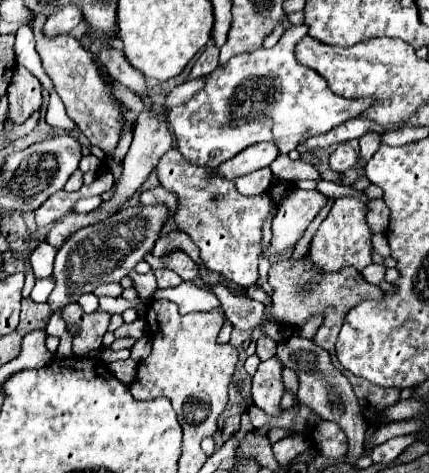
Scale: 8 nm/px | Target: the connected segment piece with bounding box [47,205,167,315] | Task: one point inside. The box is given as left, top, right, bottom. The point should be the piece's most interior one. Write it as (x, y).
(105, 253)

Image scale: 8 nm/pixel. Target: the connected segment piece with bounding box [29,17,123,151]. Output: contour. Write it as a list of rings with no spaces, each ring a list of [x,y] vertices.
[[[37,17],[31,19],[29,27],[33,29],[35,49],[37,49],[37,55],[41,57],[43,69],[49,75],[49,79],[53,81],[57,95],[65,103],[67,115],[77,123],[77,127],[91,141],[91,145],[97,145],[103,151],[115,149],[123,121],[119,121],[119,113],[115,113],[115,105],[111,105],[111,101],[115,101],[115,97],[103,85],[93,55],[87,49],[83,49],[81,43],[73,35],[47,37],[43,33],[43,25]]]

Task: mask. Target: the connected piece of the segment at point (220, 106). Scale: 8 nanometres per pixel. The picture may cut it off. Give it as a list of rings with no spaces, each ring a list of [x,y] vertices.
[[[293,25],[275,47],[231,57],[205,77],[205,87],[199,93],[169,111],[179,151],[189,163],[219,167],[241,149],[263,141],[275,143],[281,153],[289,153],[305,139],[327,133],[375,105],[373,97],[345,99],[331,93],[319,73],[299,65],[295,61],[295,45],[303,35],[307,35],[307,27]]]

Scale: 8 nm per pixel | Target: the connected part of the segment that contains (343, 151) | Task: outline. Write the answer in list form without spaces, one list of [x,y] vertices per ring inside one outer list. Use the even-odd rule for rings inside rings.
[[[339,145],[331,155],[329,155],[329,167],[337,173],[343,173],[345,169],[351,169],[357,163],[359,155],[349,147],[349,145]]]

